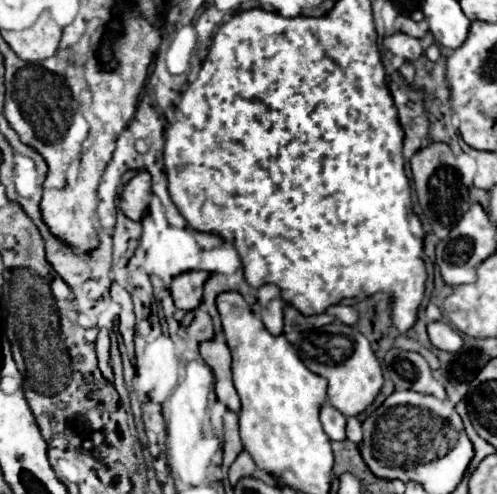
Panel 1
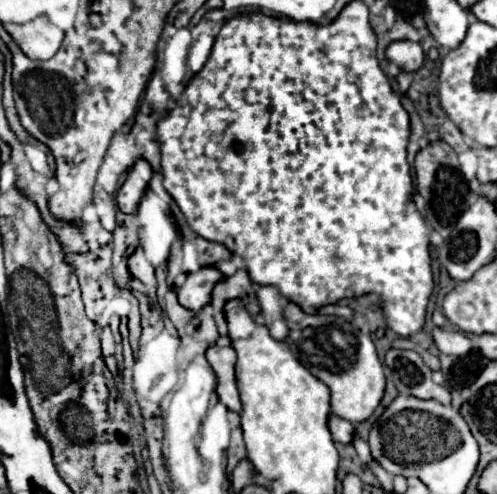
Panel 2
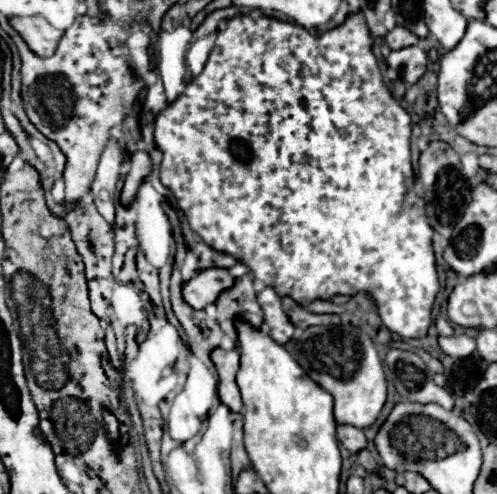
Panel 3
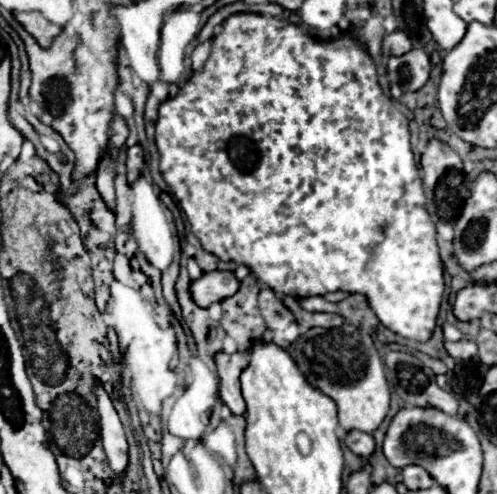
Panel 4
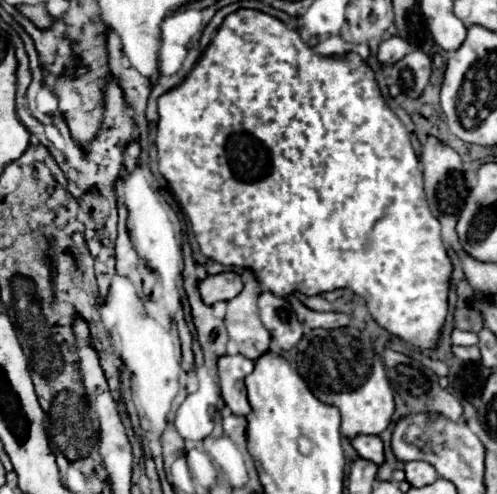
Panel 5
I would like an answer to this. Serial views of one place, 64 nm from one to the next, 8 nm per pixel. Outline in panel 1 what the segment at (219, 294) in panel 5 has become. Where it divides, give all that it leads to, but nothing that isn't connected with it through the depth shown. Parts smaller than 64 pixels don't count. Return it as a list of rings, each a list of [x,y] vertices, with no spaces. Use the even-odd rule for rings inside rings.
[[[184,272],[176,276],[168,286],[174,306],[180,310],[194,310],[202,300],[202,288],[206,278],[208,272]]]

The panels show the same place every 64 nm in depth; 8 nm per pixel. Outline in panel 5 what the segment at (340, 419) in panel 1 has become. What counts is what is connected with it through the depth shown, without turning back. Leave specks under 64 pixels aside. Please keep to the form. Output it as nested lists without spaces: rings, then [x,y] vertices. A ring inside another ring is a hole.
[[[356,436],[350,442],[354,446],[354,450],[358,452],[360,458],[372,460],[374,464],[382,464],[384,462],[384,452],[382,452],[382,440],[378,436]]]

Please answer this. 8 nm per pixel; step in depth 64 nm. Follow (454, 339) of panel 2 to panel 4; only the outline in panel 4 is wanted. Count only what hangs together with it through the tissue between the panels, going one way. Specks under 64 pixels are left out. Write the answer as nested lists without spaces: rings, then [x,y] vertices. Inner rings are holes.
[[[462,338],[458,342],[444,342],[444,348],[446,352],[456,358],[456,360],[470,360],[476,356],[478,348],[476,348],[476,342],[474,340],[468,340],[468,338]]]

